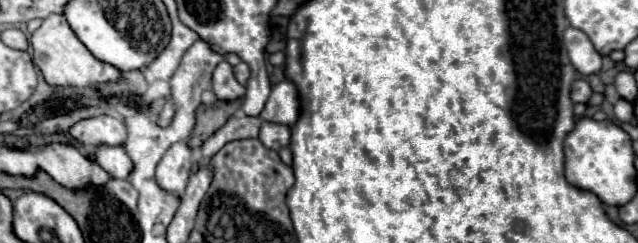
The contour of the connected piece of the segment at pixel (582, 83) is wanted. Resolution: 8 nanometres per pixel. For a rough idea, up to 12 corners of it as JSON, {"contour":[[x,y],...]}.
{"contour":[[578,78],[572,84],[572,102],[588,102],[592,88]]}

